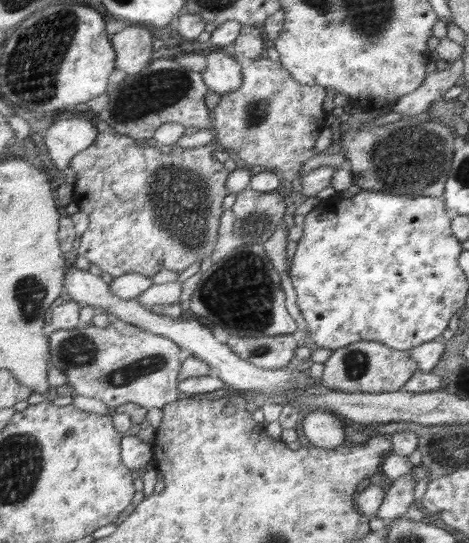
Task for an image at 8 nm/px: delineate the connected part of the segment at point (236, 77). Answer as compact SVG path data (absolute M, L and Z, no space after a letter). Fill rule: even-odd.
M219 50L206 54L206 66L202 74L212 91L222 95L237 92L242 87L241 81L245 79L237 59Z

